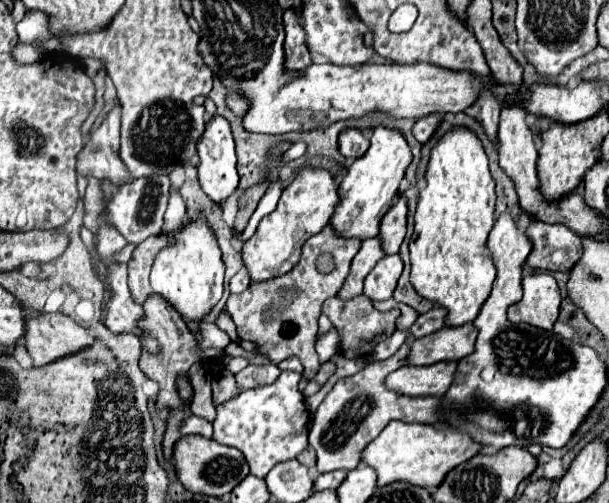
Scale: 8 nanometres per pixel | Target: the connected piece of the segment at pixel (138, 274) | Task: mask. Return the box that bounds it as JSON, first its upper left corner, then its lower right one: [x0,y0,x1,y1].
[129,234,169,304]

